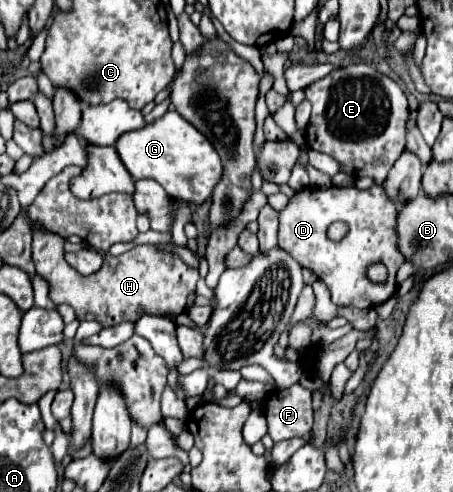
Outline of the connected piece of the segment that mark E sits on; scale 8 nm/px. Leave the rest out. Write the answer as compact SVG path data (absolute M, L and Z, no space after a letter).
M350 64L334 70L306 88L312 102L312 116L306 128L308 148L332 156L342 172L356 178L368 176L384 184L392 164L406 150L408 100L402 88L370 64Z

